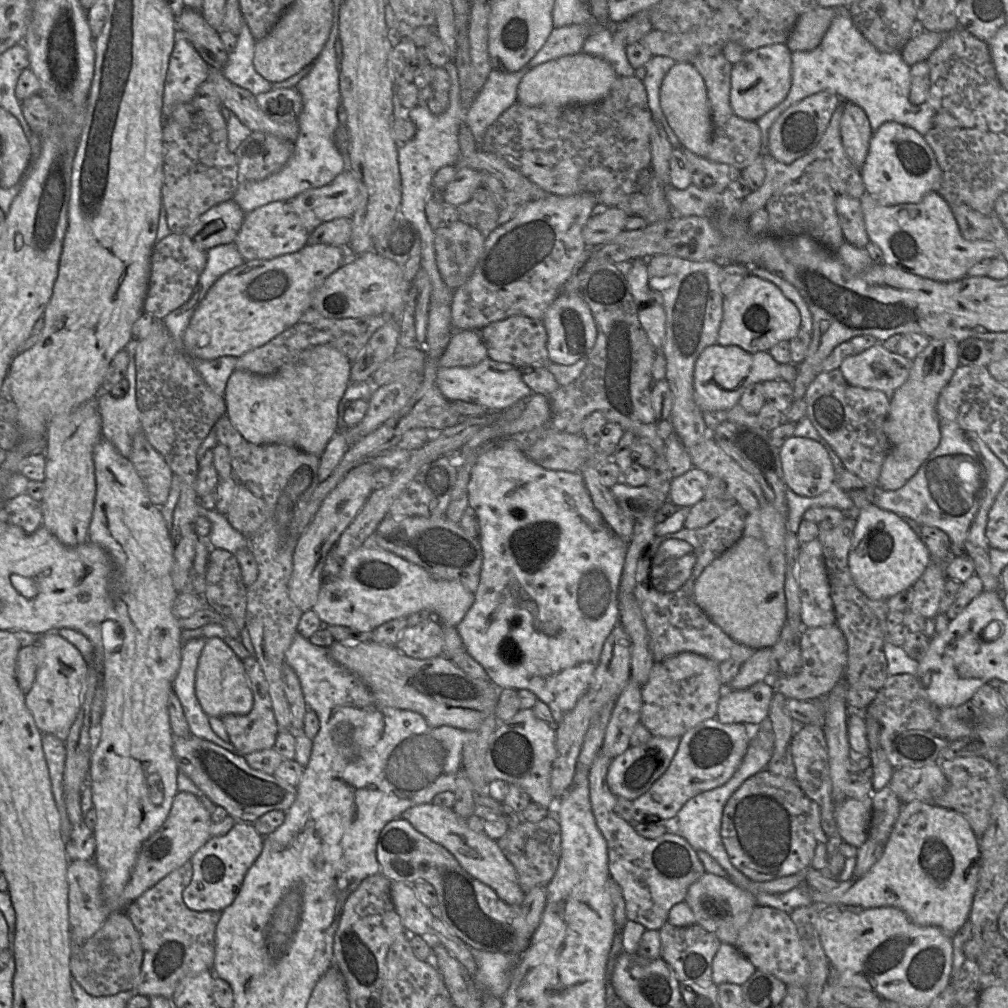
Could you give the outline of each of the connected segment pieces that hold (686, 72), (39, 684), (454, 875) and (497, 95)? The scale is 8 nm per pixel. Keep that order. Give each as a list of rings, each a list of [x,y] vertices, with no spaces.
[[[676,62],[663,79],[660,107],[681,145],[707,158],[712,138],[712,118],[705,82],[697,69],[687,62]]]
[[[45,633],[33,645],[37,647],[37,671],[31,690],[25,695],[25,704],[43,734],[58,735],[65,741],[85,692],[88,664],[79,650],[58,633]]]
[[[394,819],[383,827],[377,842],[376,857],[381,869],[380,874],[391,882],[402,882],[408,885],[414,885],[419,881],[429,882],[435,888],[438,896],[440,919],[471,950],[522,955],[528,949],[532,935],[529,935],[521,906],[513,907],[501,900],[491,887],[466,872],[446,848],[417,831],[407,820]]]
[[[531,68],[504,73],[493,69],[473,103],[465,111],[465,123],[477,145],[495,120],[517,102],[517,90],[522,78]]]

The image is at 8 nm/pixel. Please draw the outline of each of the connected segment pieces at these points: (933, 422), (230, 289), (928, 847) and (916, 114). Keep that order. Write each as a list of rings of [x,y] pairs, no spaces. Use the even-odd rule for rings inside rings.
[[[950,338],[930,340],[926,348],[912,360],[909,377],[890,396],[890,409],[885,422],[885,433],[888,437],[890,448],[881,467],[878,480],[878,487],[880,489],[896,490],[904,486],[938,446],[941,434],[940,418],[936,410],[937,400],[959,365],[958,342]]]
[[[307,244],[301,250],[272,259],[245,261],[222,275],[195,310],[184,333],[189,356],[205,360],[240,357],[263,346],[294,325],[312,307],[317,288],[343,266],[341,247]]]
[[[912,801],[906,804],[902,803],[901,811],[887,842],[884,844],[883,853],[880,859],[865,875],[858,879],[854,878],[852,881],[840,882],[836,888],[828,892],[817,891],[808,886],[808,893],[813,903],[817,905],[849,905],[860,906],[864,909],[885,906],[896,907],[901,909],[914,924],[919,926],[936,926],[951,937],[969,918],[973,897],[977,888],[979,876],[979,858],[979,838],[974,834],[967,820],[959,812],[953,809],[937,806],[935,804],[927,804],[921,801]]]
[[[849,7],[837,9],[836,17],[817,48],[792,53],[792,81],[786,98],[756,121],[761,131],[763,149],[766,151],[769,130],[774,121],[790,106],[821,91],[832,92],[842,100],[861,107],[873,132],[887,121],[911,127],[921,135],[934,127],[936,111],[926,101],[919,105],[913,105],[909,101],[910,66],[903,60],[901,53],[878,51],[856,28]]]

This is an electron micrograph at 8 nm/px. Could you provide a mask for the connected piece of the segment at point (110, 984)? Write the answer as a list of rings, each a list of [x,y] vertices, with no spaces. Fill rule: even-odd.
[[[126,912],[111,913],[103,926],[82,945],[71,951],[72,978],[91,996],[110,996],[135,990],[143,962],[143,948],[138,931]]]

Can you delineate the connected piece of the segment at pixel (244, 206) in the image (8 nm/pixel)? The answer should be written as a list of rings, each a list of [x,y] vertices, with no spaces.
[[[333,8],[333,21],[328,39],[312,63],[309,73],[295,86],[302,97],[303,108],[297,119],[299,136],[293,145],[291,157],[278,172],[262,180],[242,181],[238,184],[233,200],[245,213],[271,202],[289,201],[308,189],[328,185],[345,169],[344,158],[334,143],[334,133],[340,126],[337,110],[341,102],[334,47],[339,14],[340,11]]]

